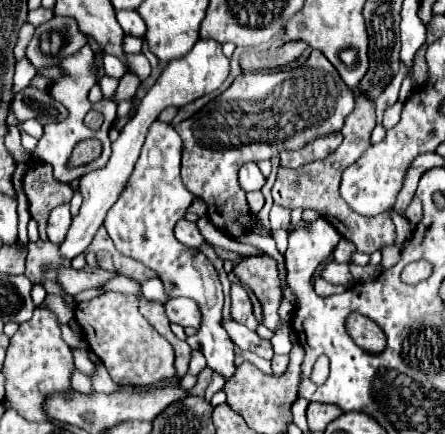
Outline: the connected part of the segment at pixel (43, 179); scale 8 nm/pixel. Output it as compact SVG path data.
M29 160L29 168L23 176L23 190L29 200L29 212L31 218L37 220L39 224L39 236L41 240L47 240L47 220L49 212L63 204L69 202L73 196L73 188L69 184L61 184L53 176L53 168L47 164L41 164L37 160Z

